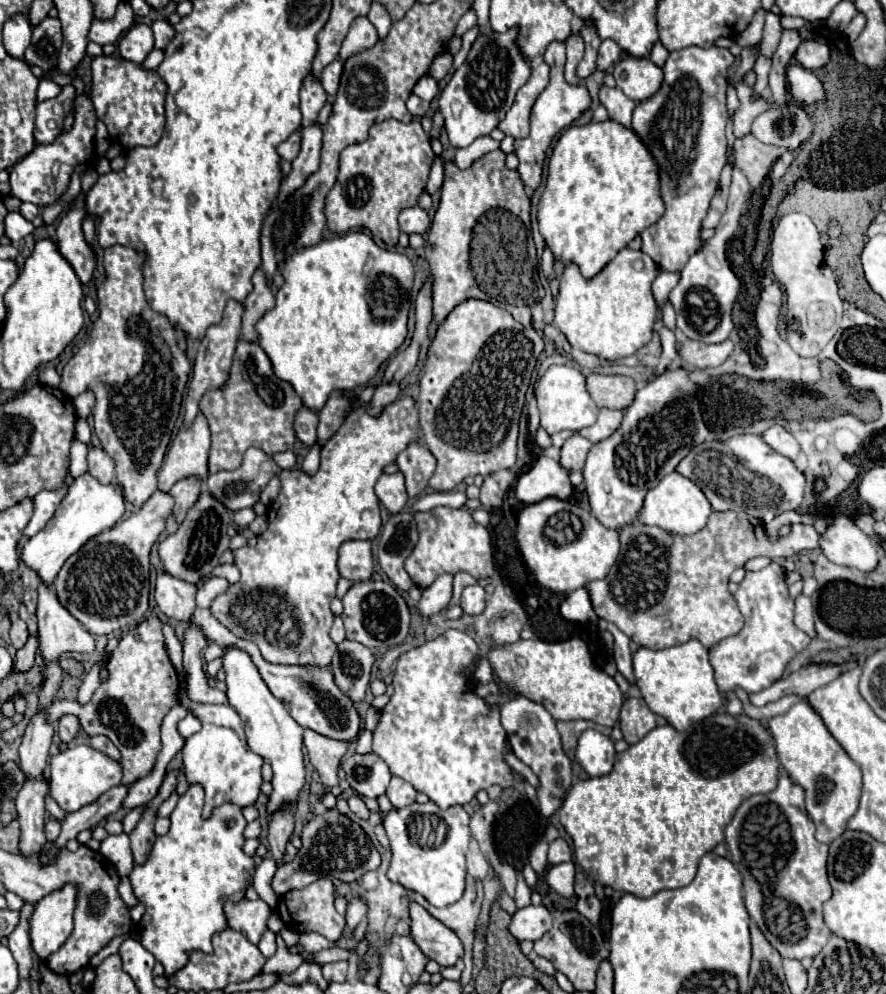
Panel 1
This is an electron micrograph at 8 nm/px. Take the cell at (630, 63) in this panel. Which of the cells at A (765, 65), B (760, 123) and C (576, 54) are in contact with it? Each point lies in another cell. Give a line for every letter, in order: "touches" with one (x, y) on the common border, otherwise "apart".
A: apart
B: apart
C: apart

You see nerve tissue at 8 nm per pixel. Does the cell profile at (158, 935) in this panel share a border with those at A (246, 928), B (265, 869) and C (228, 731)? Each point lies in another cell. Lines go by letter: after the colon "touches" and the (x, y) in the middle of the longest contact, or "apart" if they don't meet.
A: touches (224, 910)
B: touches (254, 873)
C: touches (215, 807)

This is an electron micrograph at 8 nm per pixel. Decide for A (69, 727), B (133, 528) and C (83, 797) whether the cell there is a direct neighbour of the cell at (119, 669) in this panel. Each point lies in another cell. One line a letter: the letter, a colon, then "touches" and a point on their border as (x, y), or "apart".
A: touches (74, 715)
B: touches (136, 624)
C: touches (121, 771)

